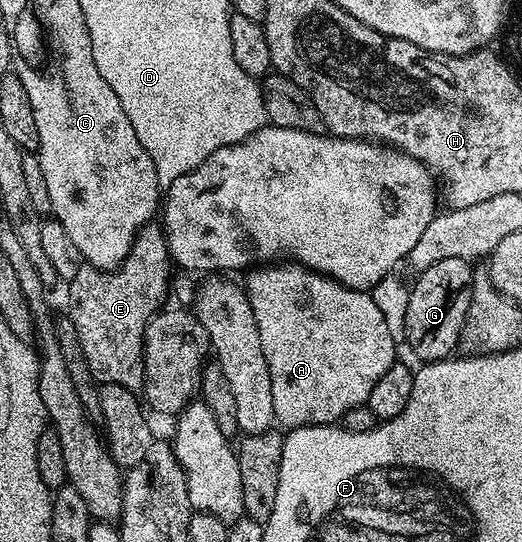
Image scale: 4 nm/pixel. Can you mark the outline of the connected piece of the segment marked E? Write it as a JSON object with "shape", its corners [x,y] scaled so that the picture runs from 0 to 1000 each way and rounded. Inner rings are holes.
{"shape":[[[308,413],[278,415],[264,430],[249,467],[224,496],[180,496],[159,487],[153,500],[146,500],[142,513],[130,522],[134,533],[134,594],[146,603],[146,618],[153,625],[153,640],[161,640],[161,662],[169,662],[169,685],[176,685],[182,705],[195,710],[228,710],[259,721],[270,720],[276,707],[276,616],[280,596],[293,589],[320,561],[318,539],[326,533],[326,458],[318,446],[318,426]]]}

